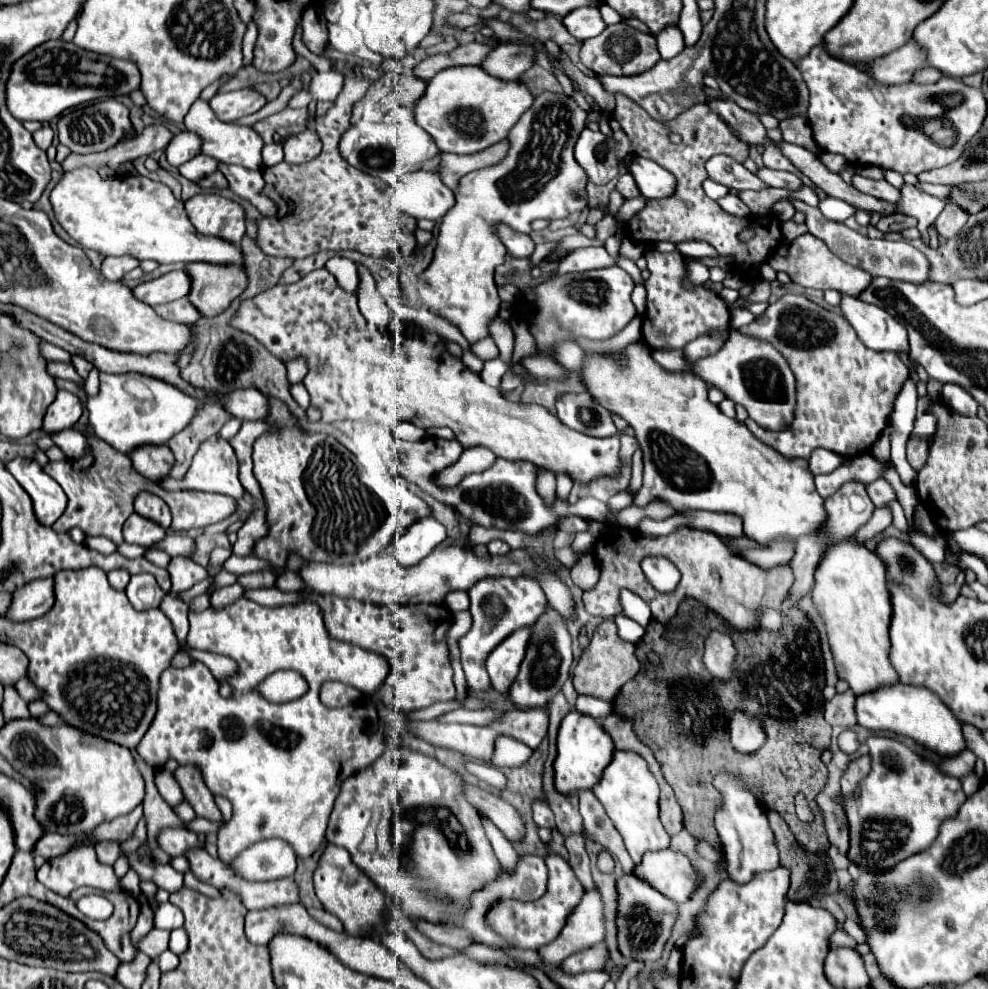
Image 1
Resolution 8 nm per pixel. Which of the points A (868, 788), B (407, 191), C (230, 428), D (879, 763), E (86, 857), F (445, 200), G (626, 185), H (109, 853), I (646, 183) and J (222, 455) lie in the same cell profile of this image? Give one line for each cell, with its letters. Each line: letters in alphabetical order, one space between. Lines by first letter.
A D
B F
C
E
G
H
I
J

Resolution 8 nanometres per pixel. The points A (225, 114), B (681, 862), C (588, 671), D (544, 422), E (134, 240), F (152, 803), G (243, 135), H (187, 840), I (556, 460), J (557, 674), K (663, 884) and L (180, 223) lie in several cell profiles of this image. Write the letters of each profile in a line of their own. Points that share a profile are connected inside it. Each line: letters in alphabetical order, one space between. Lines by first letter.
A
B K
C
D I
E L
F
G
H
J

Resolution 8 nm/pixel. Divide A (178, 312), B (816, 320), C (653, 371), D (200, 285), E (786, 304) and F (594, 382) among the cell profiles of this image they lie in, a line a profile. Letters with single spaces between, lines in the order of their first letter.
A
B E
C F
D

